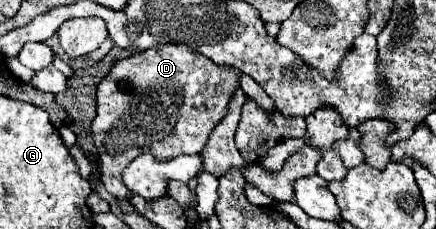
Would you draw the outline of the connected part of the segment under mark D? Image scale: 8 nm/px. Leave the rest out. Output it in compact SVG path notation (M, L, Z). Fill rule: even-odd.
M162 44L140 54L118 60L110 74L98 84L98 114L92 122L94 144L100 154L100 180L116 200L130 200L122 172L140 154L148 152L160 160L170 160L180 154L200 154L210 132L226 116L226 104L238 88L240 72L236 68L220 68L206 56L200 56L186 44Z

